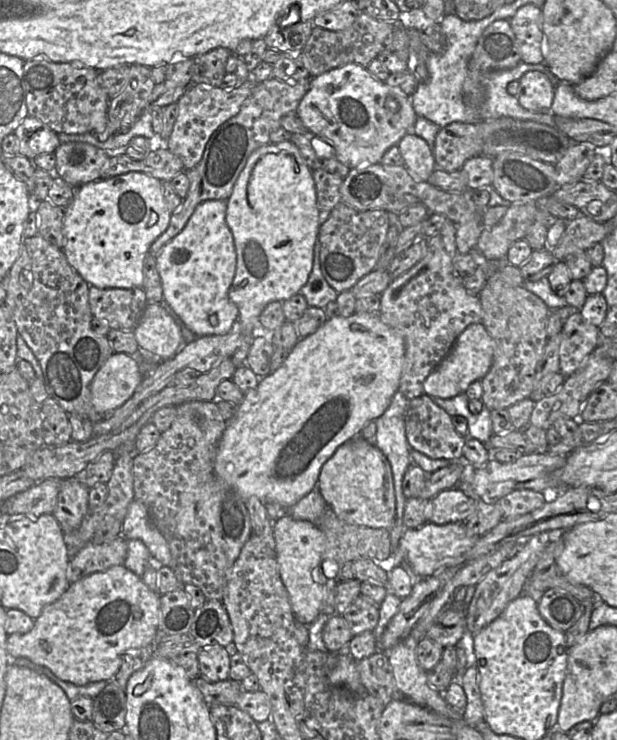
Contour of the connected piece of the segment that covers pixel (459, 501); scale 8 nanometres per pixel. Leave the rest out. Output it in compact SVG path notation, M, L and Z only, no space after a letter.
M459 487L437 493L427 501L424 514L427 522L443 525L463 522L477 508L478 500L468 497Z

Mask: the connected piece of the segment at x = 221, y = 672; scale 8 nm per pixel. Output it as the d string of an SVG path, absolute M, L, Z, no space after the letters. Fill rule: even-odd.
M221 645L200 648L198 654L200 676L209 682L229 679L230 655Z

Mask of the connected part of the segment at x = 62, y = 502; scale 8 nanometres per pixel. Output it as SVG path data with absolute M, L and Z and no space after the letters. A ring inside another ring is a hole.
M77 477L62 479L56 507L52 513L62 532L76 530L88 511L89 488Z

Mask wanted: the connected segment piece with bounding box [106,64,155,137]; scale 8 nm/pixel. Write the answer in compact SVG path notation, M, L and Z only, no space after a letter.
M139 64L129 66L129 74L121 91L109 100L106 130L109 137L127 132L149 104L155 83L151 68Z

